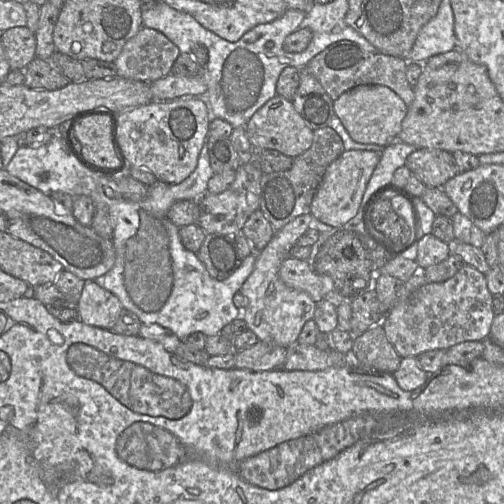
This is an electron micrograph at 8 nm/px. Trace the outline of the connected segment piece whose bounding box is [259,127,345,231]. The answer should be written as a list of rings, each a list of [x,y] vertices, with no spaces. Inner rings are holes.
[[[324,127],[313,132],[312,145],[304,153],[293,158],[289,170],[263,174],[259,210],[270,222],[274,231],[282,229],[296,217],[310,213],[314,194],[327,167],[344,151],[343,141],[337,132],[330,127]]]

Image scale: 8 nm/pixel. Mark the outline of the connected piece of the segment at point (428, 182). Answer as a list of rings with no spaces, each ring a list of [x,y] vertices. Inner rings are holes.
[[[417,149],[405,165],[426,187],[442,188],[459,173],[452,153],[440,149]]]

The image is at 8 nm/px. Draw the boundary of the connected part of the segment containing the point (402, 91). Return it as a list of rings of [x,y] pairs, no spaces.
[[[341,40],[312,58],[306,68],[319,81],[332,101],[360,85],[383,85],[393,90],[409,106],[415,95],[414,87],[411,87],[406,78],[407,64],[406,59],[367,52],[352,41]]]

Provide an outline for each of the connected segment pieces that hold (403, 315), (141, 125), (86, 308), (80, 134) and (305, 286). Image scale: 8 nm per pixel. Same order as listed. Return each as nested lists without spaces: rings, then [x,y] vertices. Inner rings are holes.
[[[465,263],[446,281],[426,283],[406,299],[396,302],[382,319],[381,325],[402,358],[417,357],[429,350],[448,349],[465,341],[489,339],[495,317],[492,299],[485,275]]]
[[[183,96],[171,101],[152,101],[120,112],[117,140],[131,167],[149,170],[157,181],[179,184],[196,169],[212,119],[202,97]]]
[[[85,281],[76,305],[79,320],[92,326],[111,329],[118,320],[123,305],[119,298],[93,281]]]
[[[107,115],[88,116],[75,125],[75,134],[82,144],[84,157],[96,166],[115,169],[119,167],[119,161],[109,133],[110,119]]]
[[[287,257],[279,268],[280,279],[290,288],[306,292],[317,303],[331,291],[335,291],[333,280],[316,273],[308,260]]]

